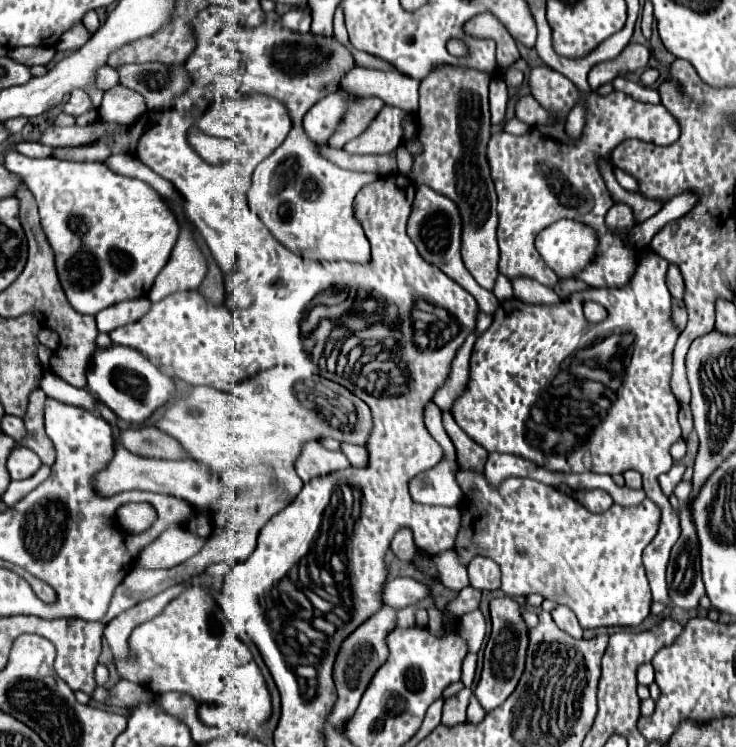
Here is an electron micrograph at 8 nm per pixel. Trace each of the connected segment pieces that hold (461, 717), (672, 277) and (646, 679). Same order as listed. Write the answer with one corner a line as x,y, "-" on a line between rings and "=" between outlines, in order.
462,689
458,695
446,699
444,703
444,713
442,713
442,723
446,727
454,727
466,721
466,707
470,699
470,689
=
670,265
668,275
666,275
666,283
668,283
668,289
670,289
672,297
674,299
682,299
682,295
684,295
684,281
682,281
682,275
680,275
678,267
=
646,663
646,665
640,665
640,667
638,667
638,683
640,683
640,685
650,685
650,683
654,683
652,663

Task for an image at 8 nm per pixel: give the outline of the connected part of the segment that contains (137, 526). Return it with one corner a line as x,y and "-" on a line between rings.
132,503
132,505
122,505
118,509
118,523
122,529
130,533
141,533
146,531
154,521
154,509
146,503

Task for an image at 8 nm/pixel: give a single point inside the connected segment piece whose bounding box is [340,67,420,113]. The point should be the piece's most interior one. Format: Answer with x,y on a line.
395,89

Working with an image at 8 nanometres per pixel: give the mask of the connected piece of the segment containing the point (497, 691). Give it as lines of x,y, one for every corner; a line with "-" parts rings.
496,597
490,601
490,615
492,615
492,635
484,651
484,669
480,675
480,683
474,689
474,695
478,697
484,711
492,711
498,705
502,705
516,689
524,673
524,659
528,649
528,627
522,619
518,601
510,597

